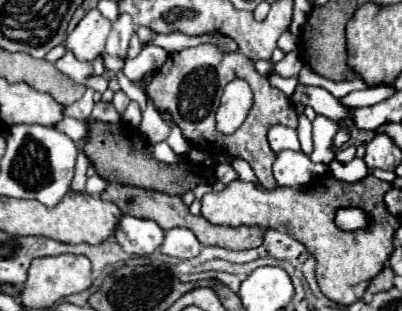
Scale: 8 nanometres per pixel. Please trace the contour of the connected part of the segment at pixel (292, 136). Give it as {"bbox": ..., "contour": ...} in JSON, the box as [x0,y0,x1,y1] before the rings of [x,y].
{"bbox":[268,126,300,154],"contour":[[[272,126],[268,130],[268,142],[272,150],[278,154],[282,150],[300,150],[298,142],[298,132],[294,128],[284,128],[284,126]]]}

